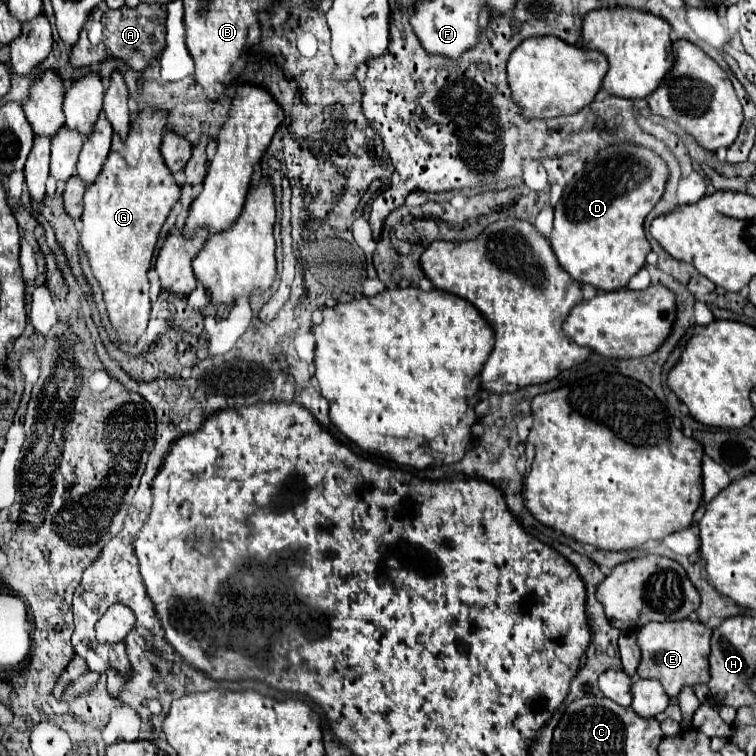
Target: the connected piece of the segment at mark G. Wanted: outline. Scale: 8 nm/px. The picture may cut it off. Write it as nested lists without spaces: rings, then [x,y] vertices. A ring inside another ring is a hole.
[[[144,109],[132,123],[126,141],[114,135],[102,175],[84,195],[80,249],[90,263],[92,275],[100,283],[108,319],[124,345],[136,345],[148,327],[150,283],[146,273],[158,233],[170,209],[180,199],[180,185],[160,155],[164,127],[166,113]]]

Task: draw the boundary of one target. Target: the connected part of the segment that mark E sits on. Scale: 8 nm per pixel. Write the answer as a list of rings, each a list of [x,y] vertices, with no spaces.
[[[674,621],[674,623],[646,623],[644,629],[638,629],[638,647],[642,651],[642,661],[638,665],[638,677],[642,679],[656,679],[662,683],[664,691],[674,697],[680,693],[682,687],[694,685],[694,683],[708,683],[710,671],[708,671],[708,653],[710,653],[710,637],[712,631],[700,623],[700,621]]]

